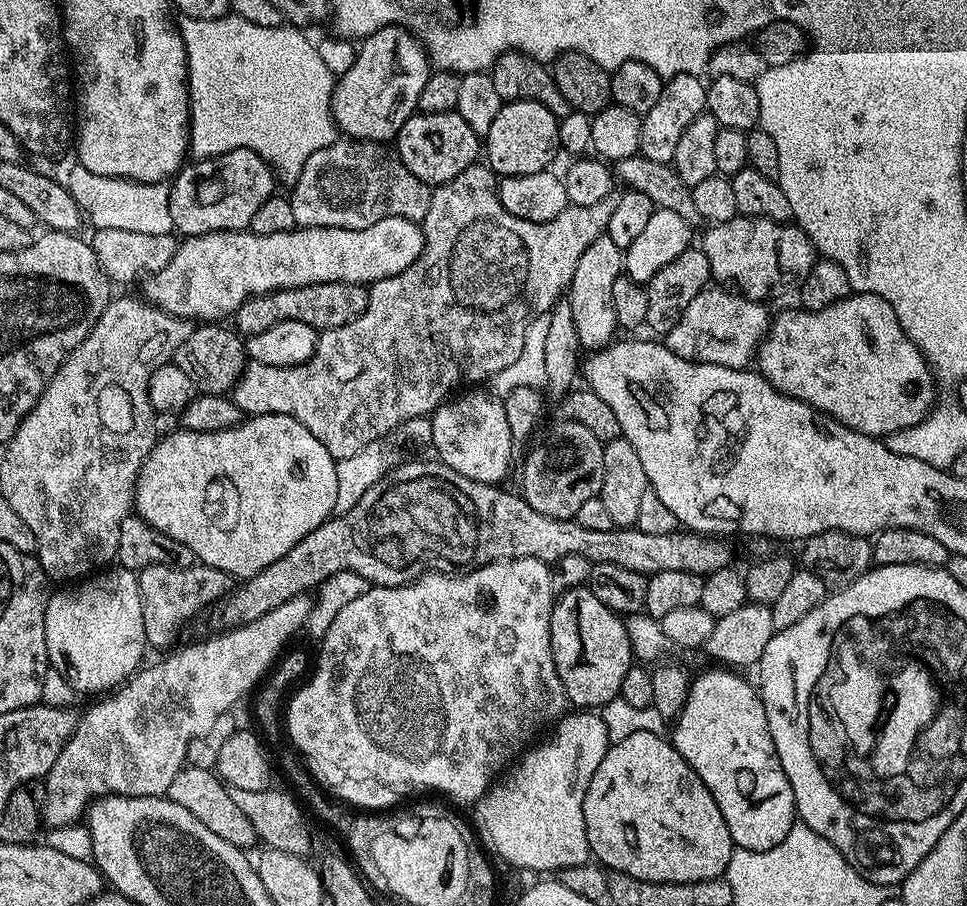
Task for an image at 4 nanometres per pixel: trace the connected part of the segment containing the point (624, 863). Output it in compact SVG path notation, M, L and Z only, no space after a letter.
M659 732L630 734L630 738L622 738L609 747L606 758L602 758L598 770L594 770L594 778L590 778L584 799L584 817L589 853L605 869L642 882L689 884L721 879L728 871L734 851L726 818L722 818L714 794L710 794L706 782L694 774L686 758L678 754L671 739Z

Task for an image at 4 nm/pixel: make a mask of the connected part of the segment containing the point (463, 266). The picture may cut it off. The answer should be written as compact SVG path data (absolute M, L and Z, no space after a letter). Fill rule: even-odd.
M480 162L462 170L462 174L450 178L450 182L435 185L432 188L430 210L426 210L426 218L422 221L424 249L419 258L410 266L406 266L402 274L394 274L374 282L368 288L366 310L362 310L358 318L342 326L323 329L316 337L314 354L306 362L298 366L262 366L251 362L245 363L244 372L236 379L236 385L230 393L231 400L240 407L241 413L249 417L265 416L268 412L292 416L298 422L302 422L302 426L306 426L306 430L310 430L310 434L314 434L314 438L318 438L322 446L326 446L333 460L338 461L342 458L350 458L350 454L358 454L358 450L362 450L362 446L370 446L370 442L387 437L395 428L397 431L403 426L407 420L435 412L461 386L476 386L479 385L476 384L479 380L491 381L492 376L498 374L498 370L506 370L506 366L510 366L510 362L514 362L514 358L522 354L522 342L526 342L526 330L530 322L551 312L557 300L565 295L569 282L574 278L574 266L578 266L578 258L582 250L586 250L586 246L590 246L594 238L607 233L610 214L614 214L616 196L607 196L602 202L594 202L594 206L573 204L562 210L562 214L558 214L553 220L539 221L535 218L525 218L515 211L504 208L500 195L496 193L496 185L497 181L494 179L492 169Z

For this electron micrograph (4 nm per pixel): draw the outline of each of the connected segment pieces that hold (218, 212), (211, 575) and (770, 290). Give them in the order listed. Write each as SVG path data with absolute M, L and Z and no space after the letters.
M239 148L208 160L185 163L168 189L172 227L184 238L211 232L239 232L248 228L258 206L274 195L277 188L272 167L254 150Z
M199 562L190 568L150 566L139 569L140 593L142 594L142 626L144 638L156 648L171 649L177 643L176 631L195 614L199 608L207 609L229 591L230 578L217 568Z
M737 214L730 222L711 225L707 230L702 247L710 262L712 280L727 282L751 300L768 302L771 296L799 289L818 259L815 246L795 222Z

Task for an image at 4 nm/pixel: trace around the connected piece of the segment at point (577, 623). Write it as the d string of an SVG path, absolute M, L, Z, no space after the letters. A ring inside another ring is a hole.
M586 586L559 593L552 606L550 638L554 666L568 695L569 705L580 710L600 710L621 695L622 680L634 665L632 643L624 620L611 612Z

